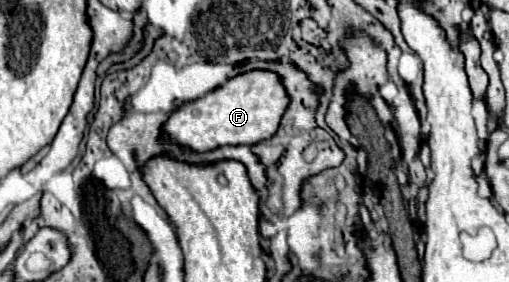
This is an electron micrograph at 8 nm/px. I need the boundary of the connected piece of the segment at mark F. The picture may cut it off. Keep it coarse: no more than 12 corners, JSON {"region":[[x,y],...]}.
{"region":[[250,70],[172,112],[166,140],[214,150],[276,134],[290,98]]}

